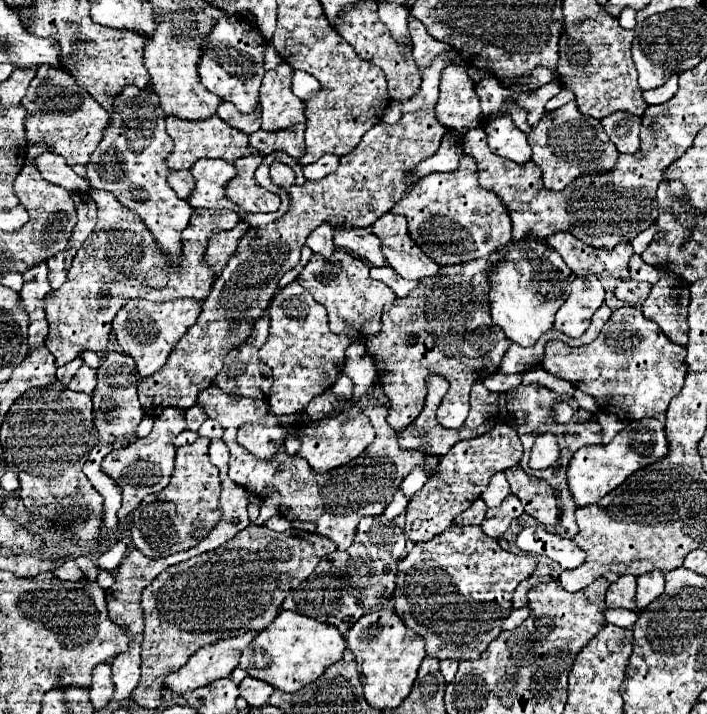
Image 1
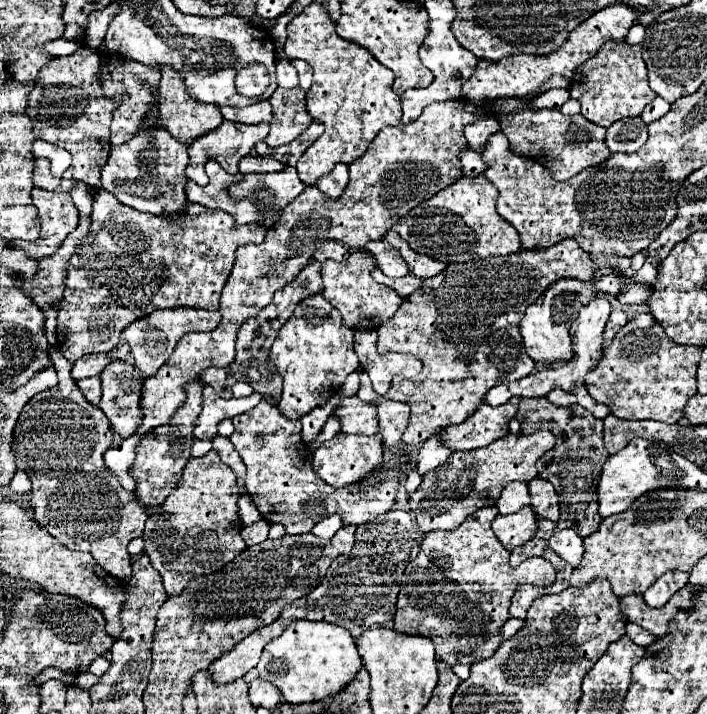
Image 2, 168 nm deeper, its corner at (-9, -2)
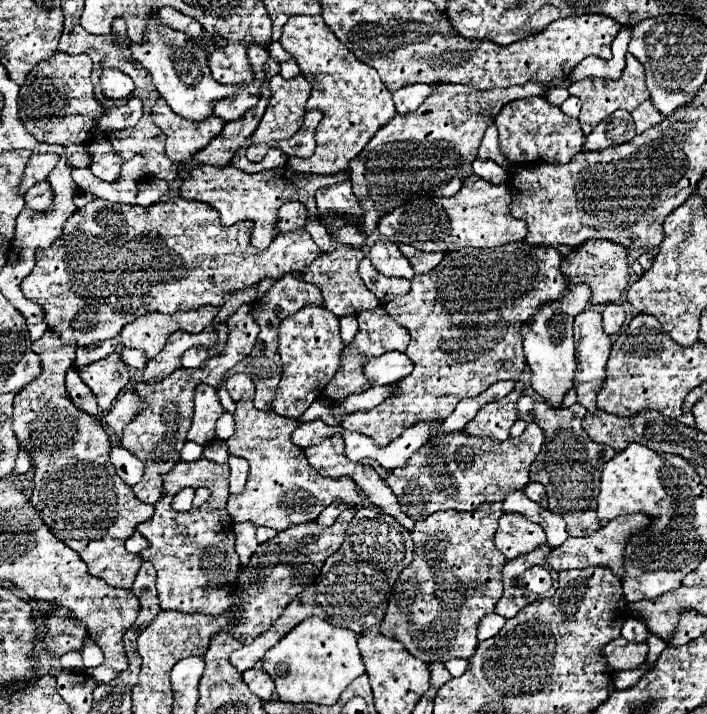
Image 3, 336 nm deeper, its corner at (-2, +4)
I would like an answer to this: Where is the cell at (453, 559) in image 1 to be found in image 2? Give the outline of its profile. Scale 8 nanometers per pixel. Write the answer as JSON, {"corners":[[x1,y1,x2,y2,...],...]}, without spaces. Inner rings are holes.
{"corners":[[483,507,475,513,471,513,457,531,435,531,431,535,423,537,421,551,411,561,403,573,401,579,401,591,397,599,397,613,395,613,395,629,407,635,427,635,435,643,435,655,441,661,447,661,449,665,455,663,477,663,481,659,487,659,495,653,499,643,503,643,501,627,509,619,509,605,511,597,523,583,533,585,551,585,555,581,555,569,551,561,543,557,529,557,521,565,511,567,509,565,509,553,501,545,501,541,491,531,491,521,497,517,499,511,493,507]]}

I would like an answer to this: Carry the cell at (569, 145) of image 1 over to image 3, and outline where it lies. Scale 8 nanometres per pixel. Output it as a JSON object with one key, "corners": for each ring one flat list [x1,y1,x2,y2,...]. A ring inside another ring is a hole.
{"corners":[[546,97,514,99,496,117,496,127,500,131,500,147,512,163,568,163,580,153,580,145,586,139,580,133,578,119,564,115,560,107,550,105]]}

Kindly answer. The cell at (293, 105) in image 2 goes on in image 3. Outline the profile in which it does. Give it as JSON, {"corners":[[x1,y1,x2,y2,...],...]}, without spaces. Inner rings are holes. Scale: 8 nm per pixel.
{"corners":[[276,75,270,81,272,99,268,109,252,133,254,143,268,143,274,139,290,139,304,123,306,101,310,97,310,83,300,75,294,79,282,79]]}

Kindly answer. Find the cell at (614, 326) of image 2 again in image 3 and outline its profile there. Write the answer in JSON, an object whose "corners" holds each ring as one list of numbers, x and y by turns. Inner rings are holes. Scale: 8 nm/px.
{"corners":[[608,303,608,305,604,305,602,317,604,317,604,331,608,335,620,333,620,329,622,329,622,325,626,321,626,313,624,313,624,307,620,303]]}

